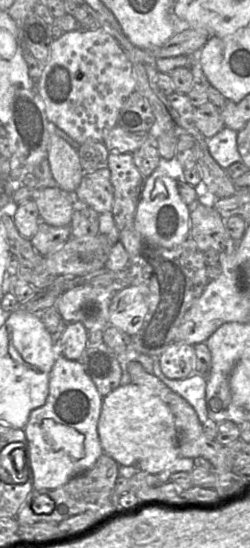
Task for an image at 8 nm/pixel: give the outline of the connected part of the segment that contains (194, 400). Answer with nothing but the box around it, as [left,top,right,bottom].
[153,358,208,424]

